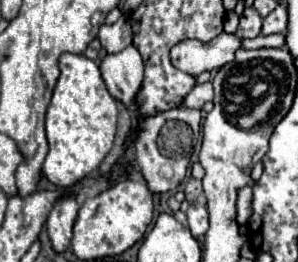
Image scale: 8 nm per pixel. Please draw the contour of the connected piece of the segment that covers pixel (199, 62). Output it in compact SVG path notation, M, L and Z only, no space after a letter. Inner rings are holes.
M222 32L210 42L182 40L172 48L170 58L178 70L198 76L206 70L220 70L224 64L232 62L238 48L242 48L240 38L236 34Z

